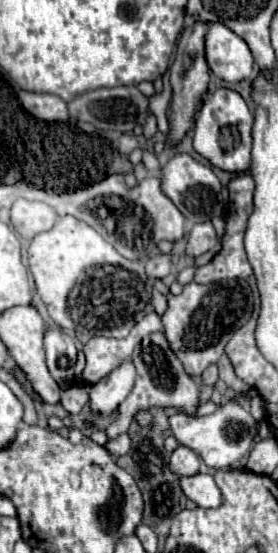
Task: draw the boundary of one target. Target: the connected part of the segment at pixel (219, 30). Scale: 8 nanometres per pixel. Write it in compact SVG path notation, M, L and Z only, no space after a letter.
M218 22L208 26L206 62L210 70L226 82L240 82L254 72L254 58L248 44Z

